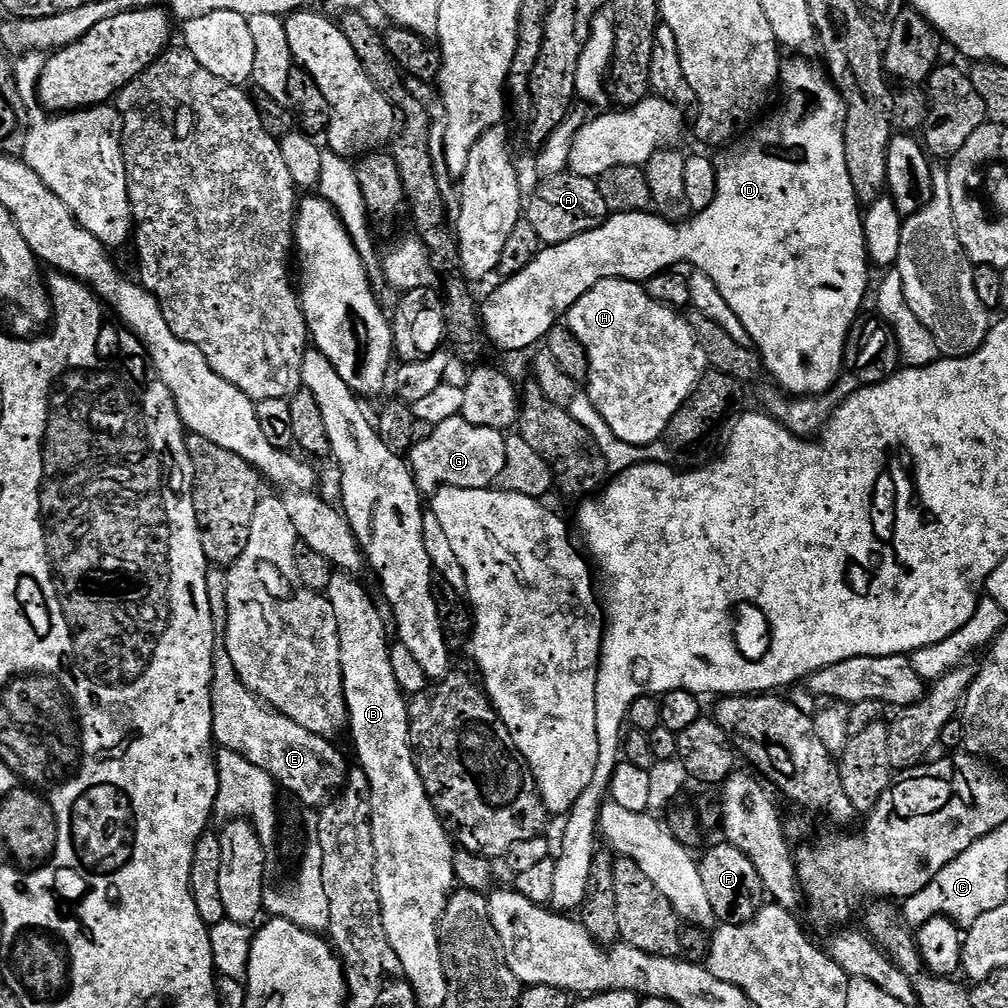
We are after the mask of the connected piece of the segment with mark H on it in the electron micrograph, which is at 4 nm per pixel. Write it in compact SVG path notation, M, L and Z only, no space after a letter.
M597 280L587 290L577 296L572 301L567 313L568 328L572 331L572 336L584 347L584 352L588 355L588 389L586 395L594 406L594 410L599 414L603 427L614 434L623 444L633 446L652 446L652 443L663 437L664 429L668 426L668 420L672 413L676 411L678 397L685 391L684 379L692 372L692 351L696 344L692 341L692 332L688 329L688 324L680 316L672 313L673 309L665 303L660 303L650 299L643 287L634 280Z

